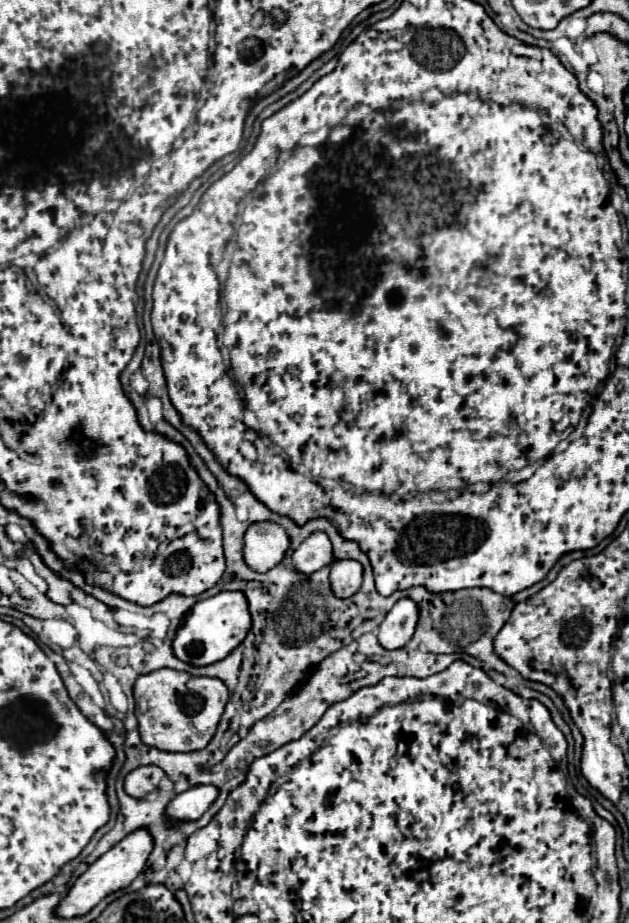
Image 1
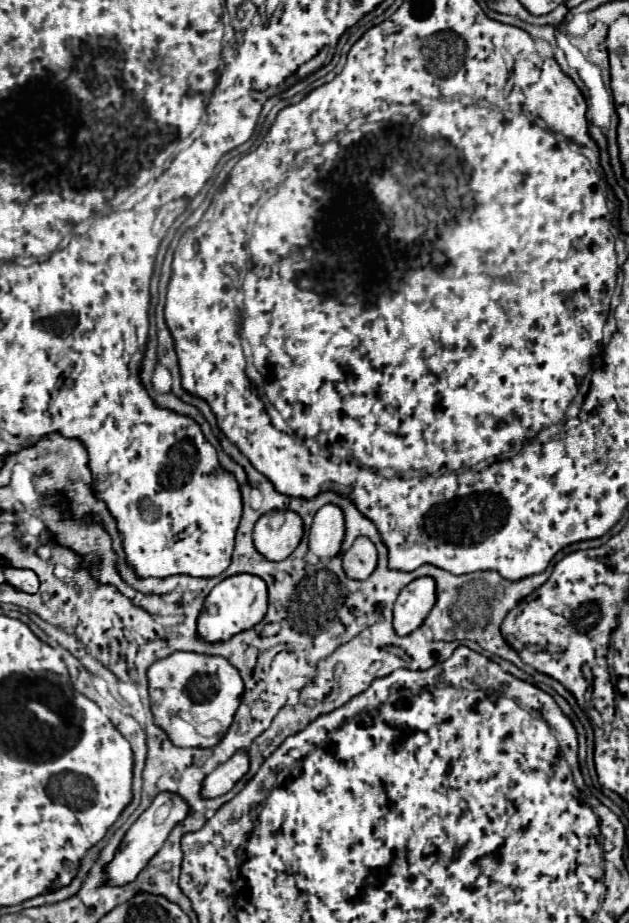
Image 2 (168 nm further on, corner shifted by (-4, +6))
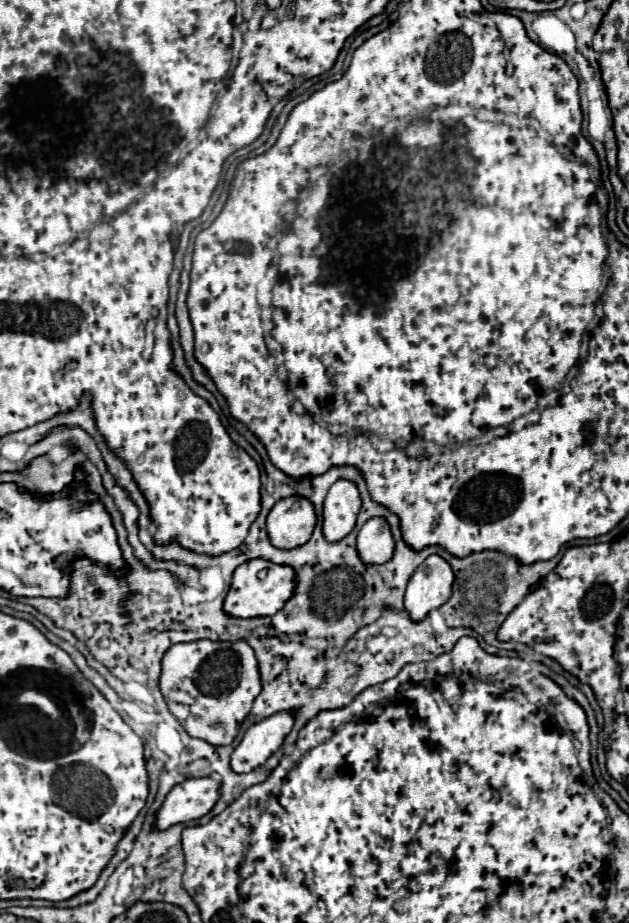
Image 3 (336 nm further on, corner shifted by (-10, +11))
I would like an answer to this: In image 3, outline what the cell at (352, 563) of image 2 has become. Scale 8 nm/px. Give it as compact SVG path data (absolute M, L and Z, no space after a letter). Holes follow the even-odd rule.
M369 518L357 534L357 552L365 564L385 564L395 552L395 540L385 518Z

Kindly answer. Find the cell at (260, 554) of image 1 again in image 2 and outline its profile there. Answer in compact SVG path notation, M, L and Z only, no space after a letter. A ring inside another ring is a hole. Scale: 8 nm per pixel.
M269 511L259 517L253 529L255 549L267 561L289 557L303 537L303 521L293 511Z

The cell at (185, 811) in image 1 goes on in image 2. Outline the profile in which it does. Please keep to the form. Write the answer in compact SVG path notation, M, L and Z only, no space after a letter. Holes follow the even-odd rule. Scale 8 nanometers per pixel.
M241 749L229 761L219 765L213 773L205 777L203 789L201 789L203 797L215 799L215 797L225 795L247 773L247 769L249 769L249 755L245 749Z

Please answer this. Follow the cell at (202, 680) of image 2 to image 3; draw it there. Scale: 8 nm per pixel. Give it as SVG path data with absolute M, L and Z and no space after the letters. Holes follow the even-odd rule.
M195 640L175 644L165 652L159 686L171 714L189 736L201 738L213 746L225 746L235 740L241 722L251 712L253 700L261 692L261 676L255 652L245 640Z

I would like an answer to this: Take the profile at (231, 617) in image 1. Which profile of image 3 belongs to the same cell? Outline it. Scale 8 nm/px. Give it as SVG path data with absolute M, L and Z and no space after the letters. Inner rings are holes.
M247 560L245 564L241 564L235 574L233 574L233 582L229 588L229 594L225 598L225 612L237 618L255 618L255 616L273 616L275 612L279 612L285 602L293 596L295 592L295 572L293 568L285 566L285 564L273 564L269 560ZM261 568L267 568L267 576L265 580L257 578L257 572Z

